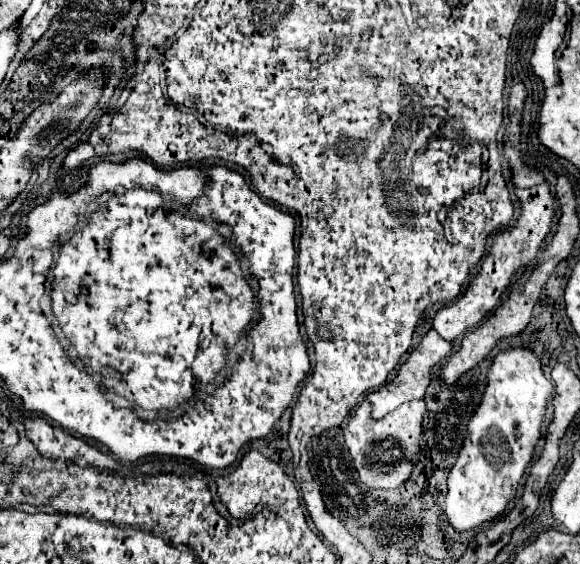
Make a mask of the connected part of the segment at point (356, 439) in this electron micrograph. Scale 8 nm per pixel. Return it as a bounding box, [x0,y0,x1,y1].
[343,400,427,488]

